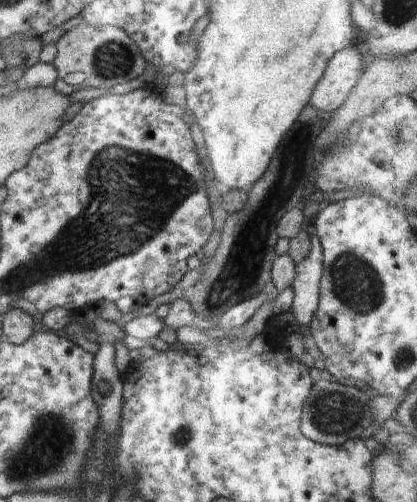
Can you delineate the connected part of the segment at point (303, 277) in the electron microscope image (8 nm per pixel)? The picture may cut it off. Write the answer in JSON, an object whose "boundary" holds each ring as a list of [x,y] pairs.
{"boundary":[[[316,233],[310,235],[311,253],[295,264],[295,279],[291,314],[297,321],[297,328],[310,325],[315,317],[320,297],[320,281],[323,275],[322,245]]]}

